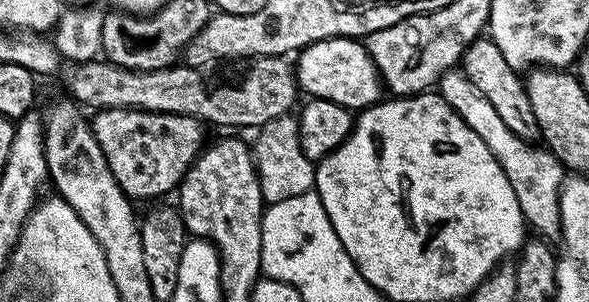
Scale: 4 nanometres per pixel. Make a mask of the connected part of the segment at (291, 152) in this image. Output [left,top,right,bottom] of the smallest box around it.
[252,115,315,204]

